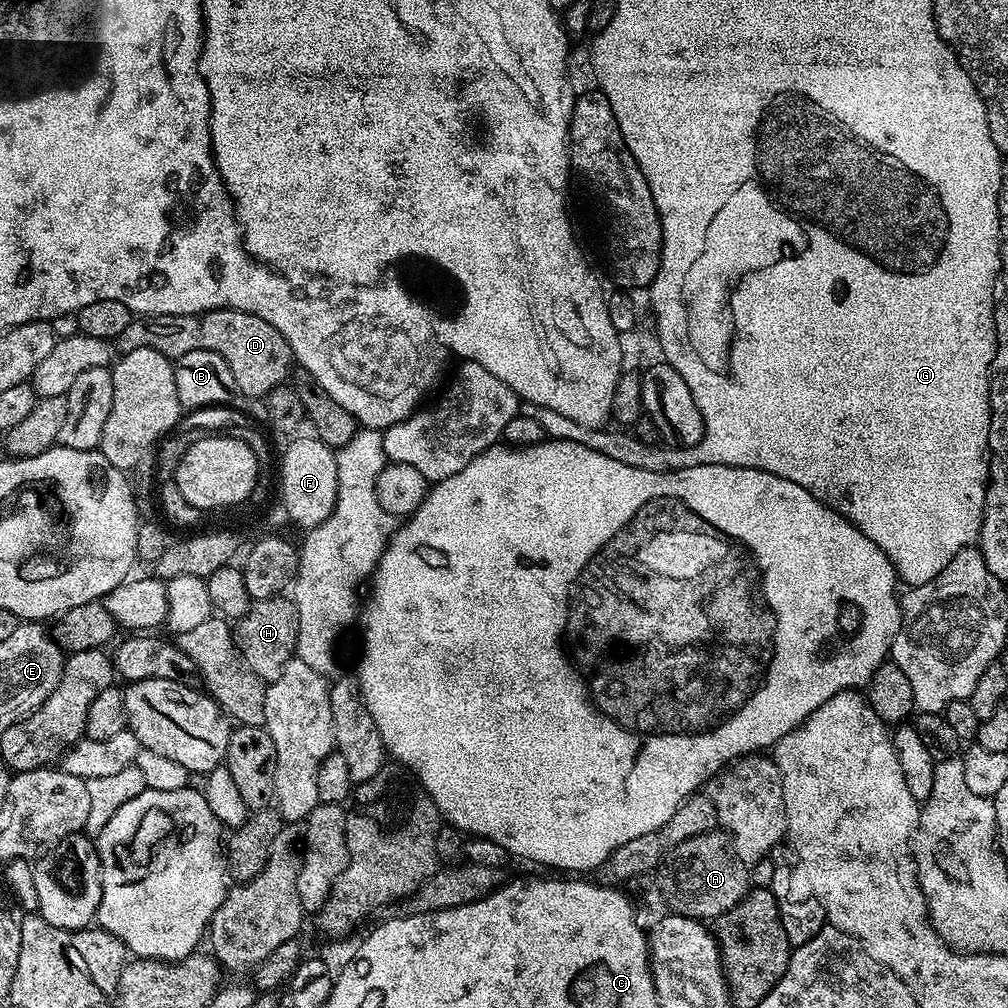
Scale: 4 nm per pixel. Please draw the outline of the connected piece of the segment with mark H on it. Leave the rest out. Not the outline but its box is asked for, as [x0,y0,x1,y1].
[234,595,298,682]

